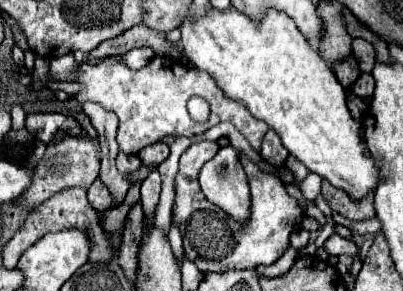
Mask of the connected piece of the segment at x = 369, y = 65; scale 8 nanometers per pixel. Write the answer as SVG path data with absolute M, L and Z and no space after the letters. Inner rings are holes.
M353 39L352 41L352 52L360 65L360 70L362 72L370 73L375 64L375 50L373 46L364 41L363 39Z

